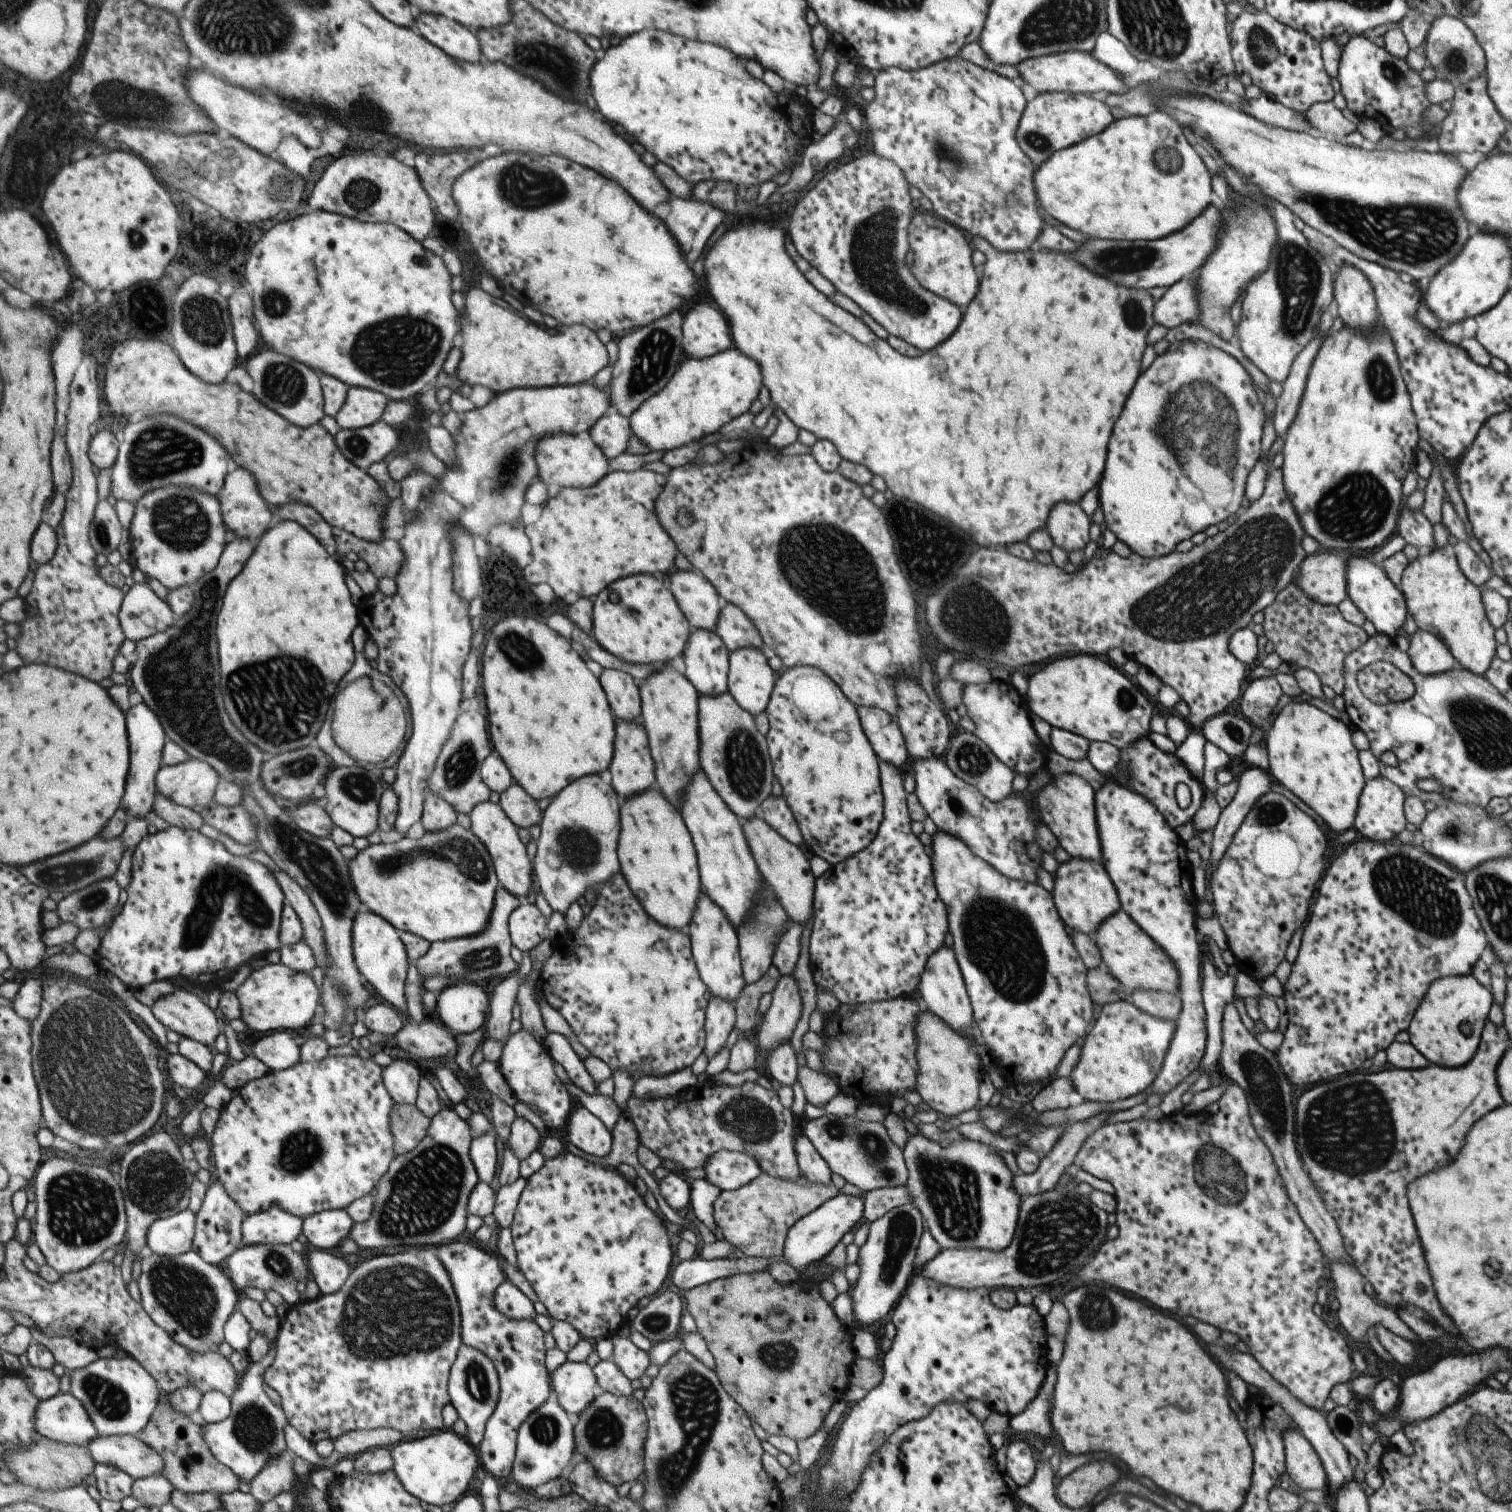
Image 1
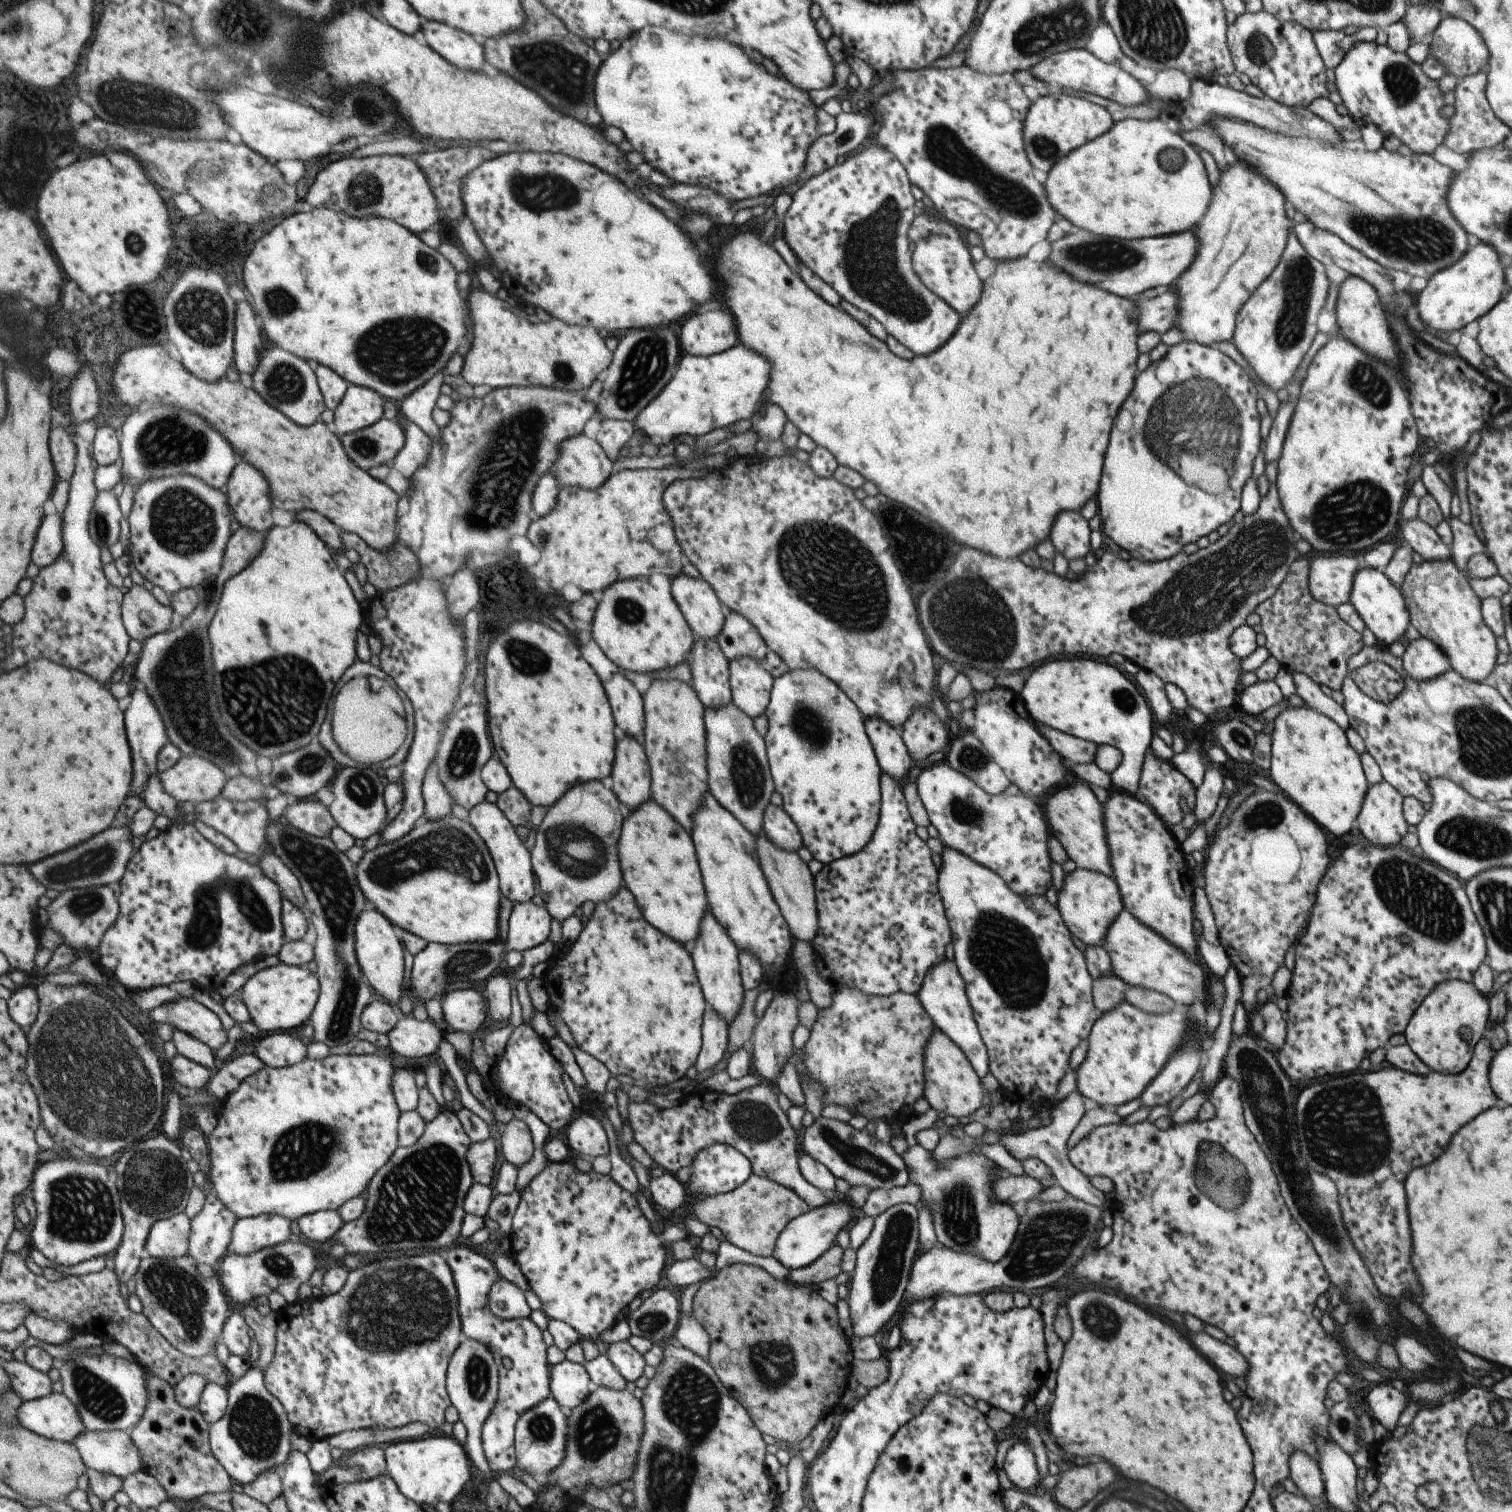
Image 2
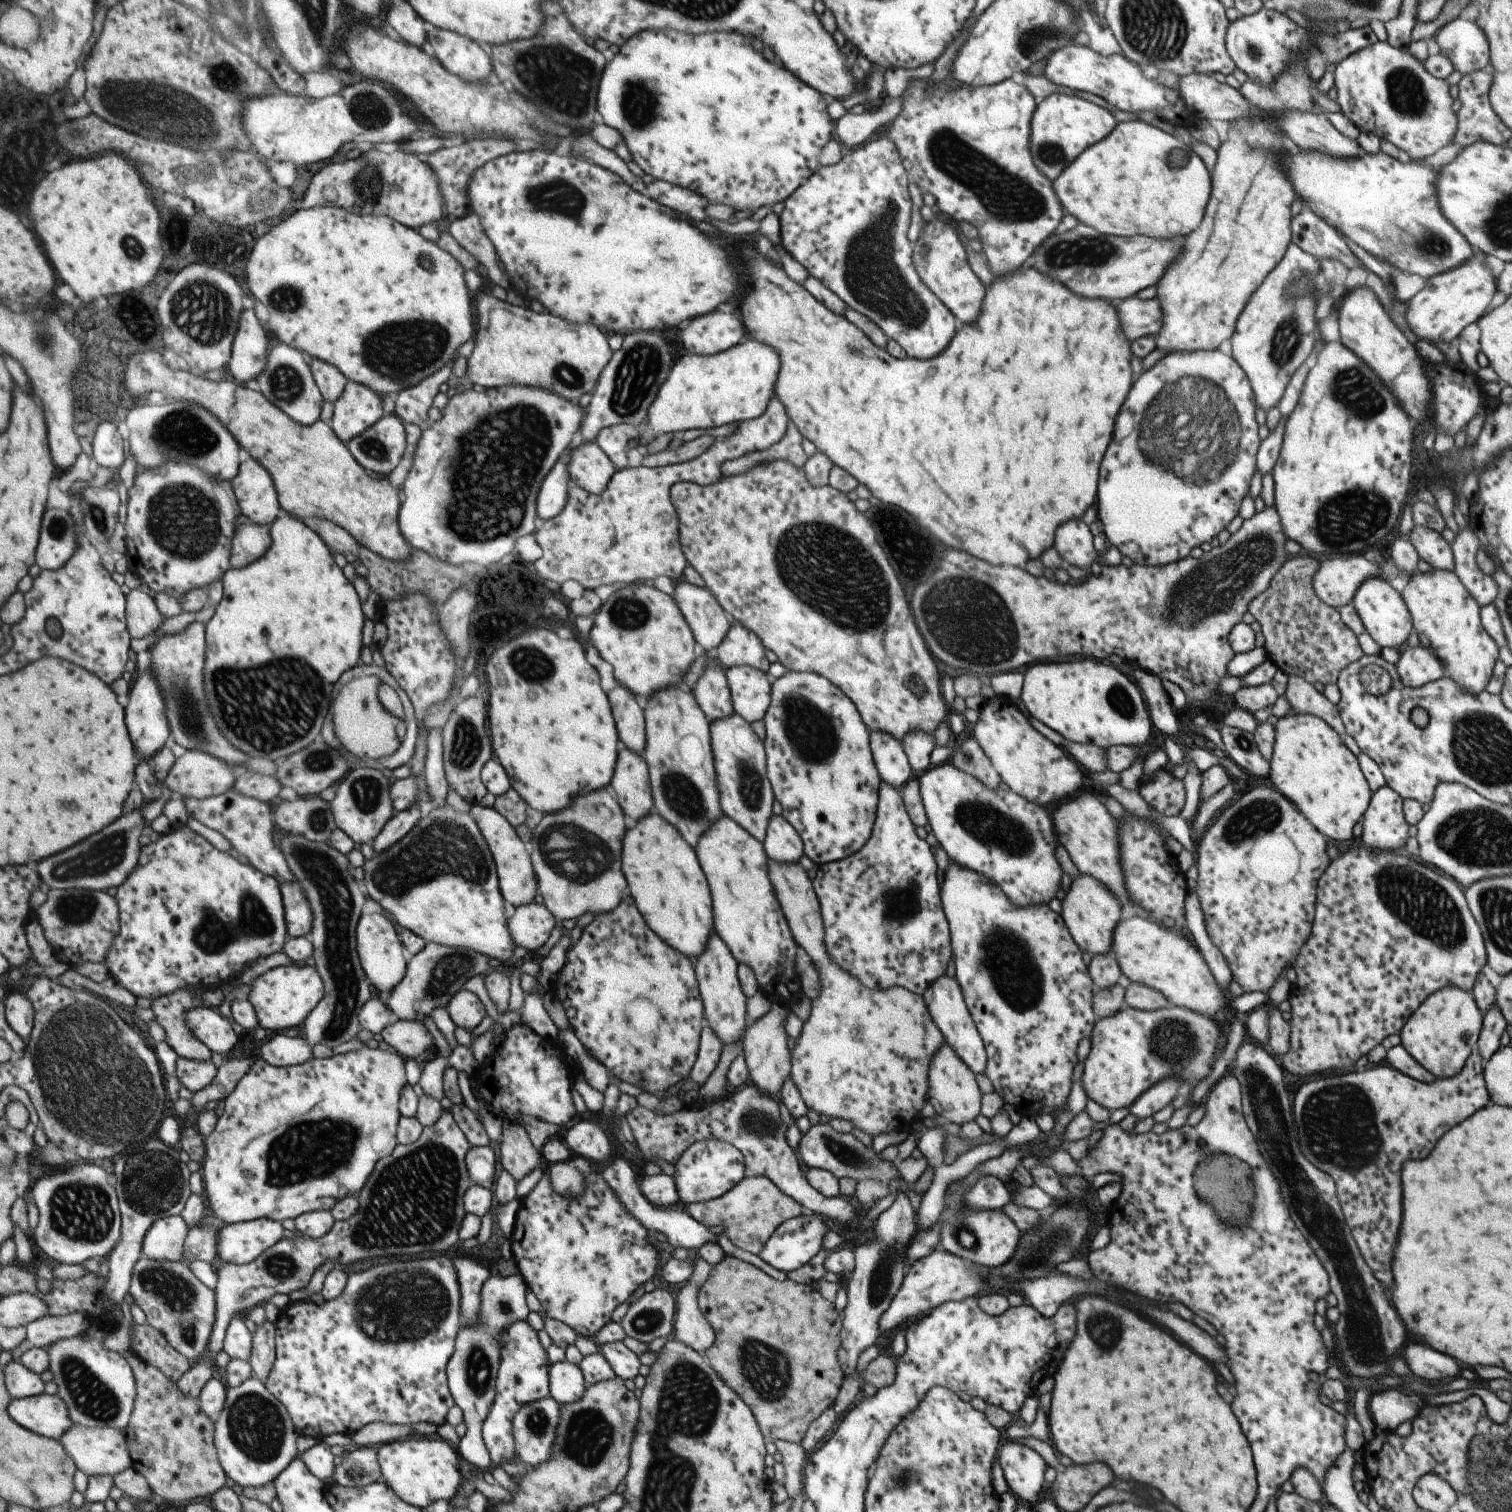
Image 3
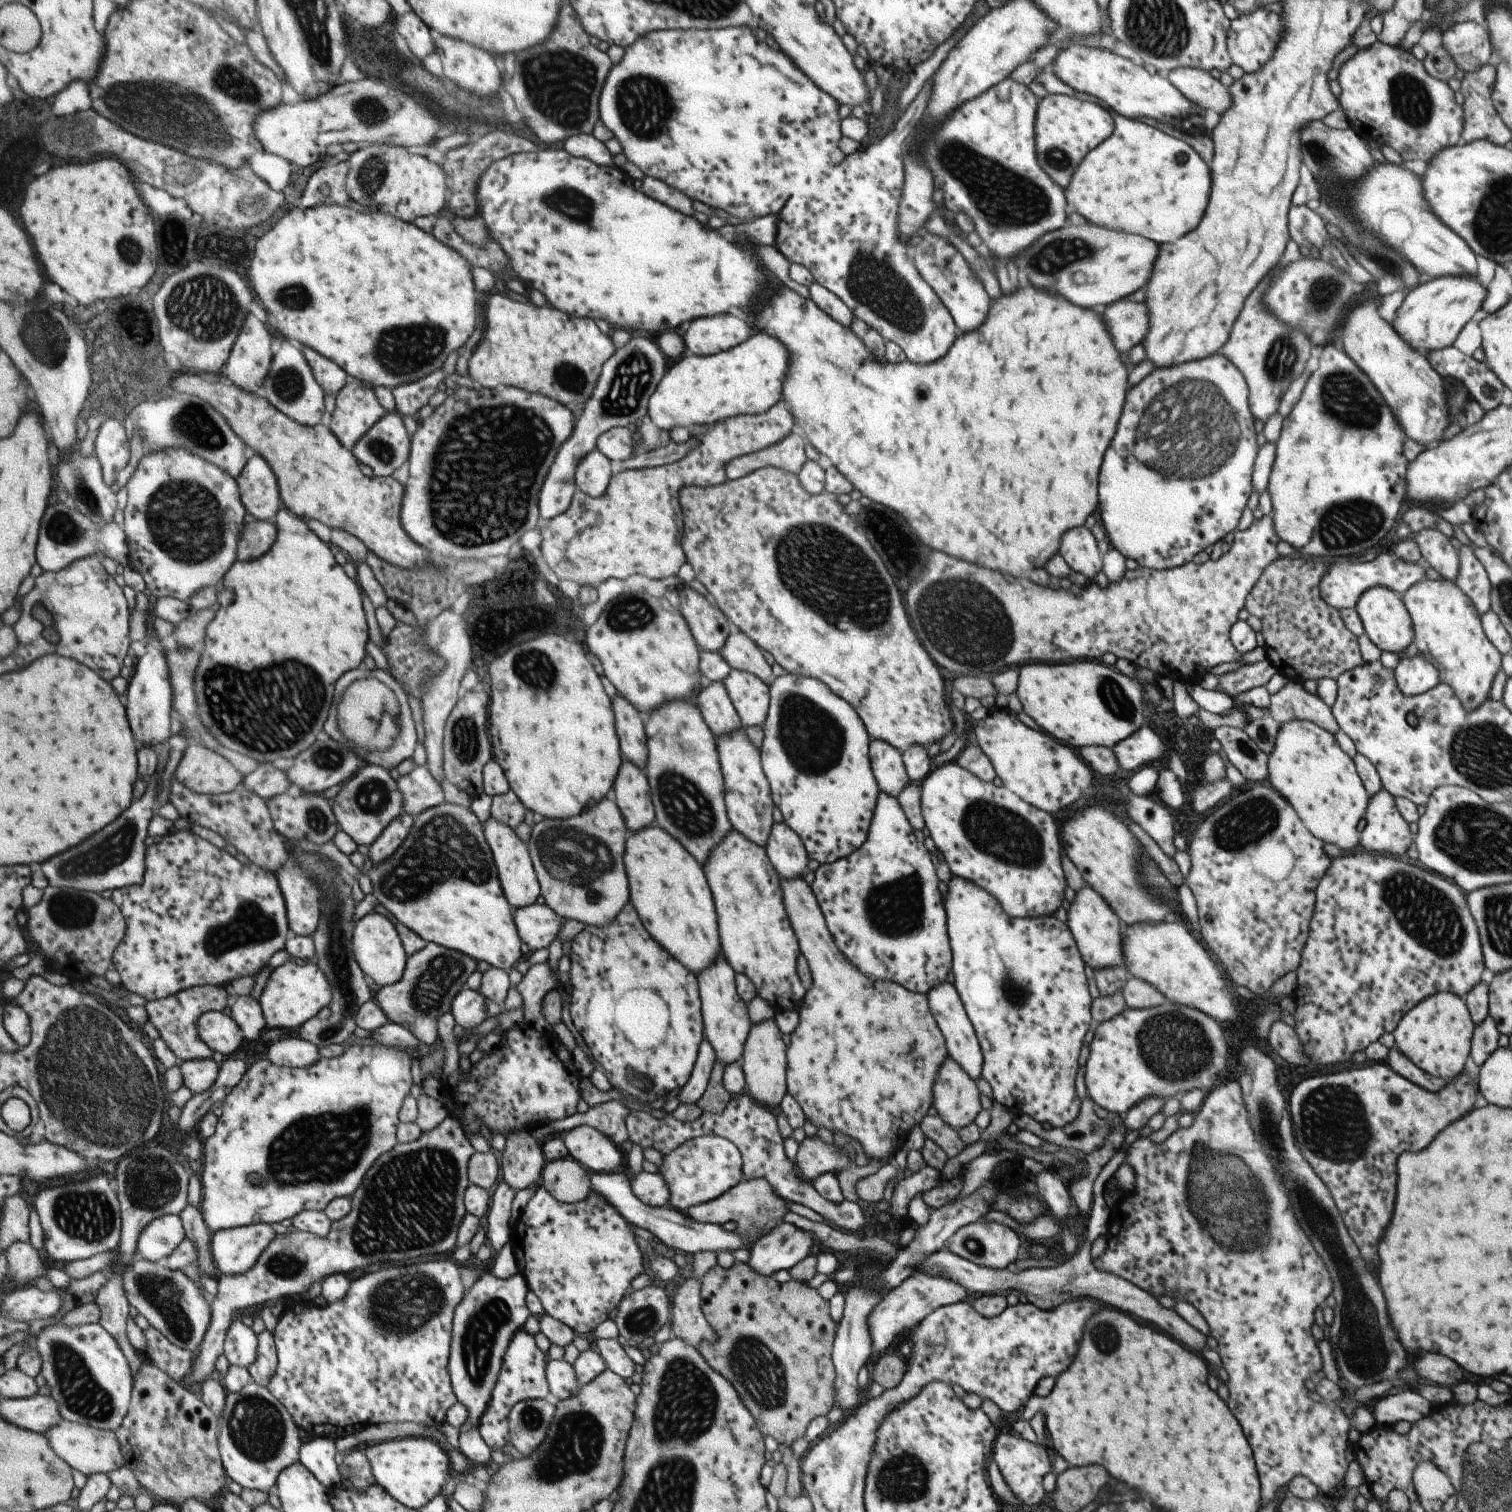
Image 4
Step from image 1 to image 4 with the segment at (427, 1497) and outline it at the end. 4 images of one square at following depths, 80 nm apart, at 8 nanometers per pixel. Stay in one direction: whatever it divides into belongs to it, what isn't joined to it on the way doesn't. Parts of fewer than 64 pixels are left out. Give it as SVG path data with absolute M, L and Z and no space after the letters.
M409 1437L382 1442L367 1448L366 1453L372 1462L377 1484L412 1509L427 1506L437 1494L442 1494L452 1478L459 1479L452 1468L447 1449L431 1437Z

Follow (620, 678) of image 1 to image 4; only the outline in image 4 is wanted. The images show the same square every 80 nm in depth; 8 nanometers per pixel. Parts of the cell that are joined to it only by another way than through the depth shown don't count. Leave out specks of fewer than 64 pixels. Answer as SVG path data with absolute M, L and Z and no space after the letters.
M615 696L615 714L624 756L646 770L649 750L646 719L643 718L646 714L631 706L631 702L625 700L623 696Z

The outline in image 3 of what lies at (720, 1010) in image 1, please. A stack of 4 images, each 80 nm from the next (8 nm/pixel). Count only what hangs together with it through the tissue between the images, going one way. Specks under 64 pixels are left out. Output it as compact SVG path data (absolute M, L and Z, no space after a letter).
M703 1026L702 1043L699 1046L698 1061L691 1070L691 1081L698 1084L698 1088L705 1083L717 1065L723 1044L713 1036L709 1026Z

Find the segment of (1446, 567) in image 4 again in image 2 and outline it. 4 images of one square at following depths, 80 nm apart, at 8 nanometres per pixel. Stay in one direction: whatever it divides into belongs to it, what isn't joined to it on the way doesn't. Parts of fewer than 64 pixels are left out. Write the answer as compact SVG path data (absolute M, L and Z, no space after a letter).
M1419 518L1413 520L1399 520L1401 540L1425 562L1433 560L1449 560L1450 548L1441 542L1439 536L1431 526L1421 522Z

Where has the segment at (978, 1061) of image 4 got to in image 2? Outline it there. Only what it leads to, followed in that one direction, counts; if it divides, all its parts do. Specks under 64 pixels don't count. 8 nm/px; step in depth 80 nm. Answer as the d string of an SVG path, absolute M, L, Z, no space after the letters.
M945 959L930 968L931 970L921 982L921 988L916 995L917 999L934 1027L939 1029L939 1032L943 1032L961 1050L961 1054L967 1058L978 1079L981 1079L988 1073L988 1058L973 1019L971 1006L965 996L963 980L953 961Z

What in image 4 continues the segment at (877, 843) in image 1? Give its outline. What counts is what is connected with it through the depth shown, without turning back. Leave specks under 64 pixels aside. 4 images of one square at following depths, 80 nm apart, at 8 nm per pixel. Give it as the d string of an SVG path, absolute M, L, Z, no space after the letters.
M879 791L863 844L839 861L819 865L814 870L814 878L810 887L818 902L832 941L839 949L839 952L847 959L847 962L850 962L861 974L867 975L876 981L897 983L908 991L925 995L930 988L942 983L947 978L947 972L949 972L952 963L952 954L948 943L946 914L943 908L942 896L937 887L937 876L934 875L935 859L931 857L922 842L917 842L913 831L914 828L909 824L896 797Z

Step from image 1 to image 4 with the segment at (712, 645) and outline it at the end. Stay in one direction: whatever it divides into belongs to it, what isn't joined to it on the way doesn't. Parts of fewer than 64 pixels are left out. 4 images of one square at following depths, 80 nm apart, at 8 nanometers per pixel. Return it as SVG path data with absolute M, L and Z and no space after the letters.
M710 681L707 686L703 686L695 705L714 738L741 727L737 711L733 708L722 681Z

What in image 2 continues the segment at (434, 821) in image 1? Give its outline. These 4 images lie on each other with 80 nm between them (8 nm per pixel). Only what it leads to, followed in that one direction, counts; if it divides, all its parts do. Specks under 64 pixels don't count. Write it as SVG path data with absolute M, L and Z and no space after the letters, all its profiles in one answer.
M437 760L431 762L427 770L426 781L424 782L424 799L426 800L426 819L441 820L449 816L453 808L453 800L449 790L439 778L439 766Z

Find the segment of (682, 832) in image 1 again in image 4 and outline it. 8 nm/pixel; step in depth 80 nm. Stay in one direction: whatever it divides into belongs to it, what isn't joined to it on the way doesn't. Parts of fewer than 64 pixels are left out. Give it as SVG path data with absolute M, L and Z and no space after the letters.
M655 824L641 829L639 834L630 833L629 838L625 858L631 878L631 902L639 910L647 930L651 930L651 936L663 942L687 970L697 974L719 952L717 918L703 870L699 872L695 858Z

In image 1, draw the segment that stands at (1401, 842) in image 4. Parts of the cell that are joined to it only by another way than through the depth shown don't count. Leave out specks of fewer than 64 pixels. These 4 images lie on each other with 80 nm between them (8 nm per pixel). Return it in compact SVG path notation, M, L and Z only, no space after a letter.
M1380 775L1373 780L1365 780L1365 786L1358 798L1357 810L1355 812L1354 830L1357 830L1371 842L1389 842L1395 840L1395 836L1404 830L1405 818L1403 813L1403 792Z

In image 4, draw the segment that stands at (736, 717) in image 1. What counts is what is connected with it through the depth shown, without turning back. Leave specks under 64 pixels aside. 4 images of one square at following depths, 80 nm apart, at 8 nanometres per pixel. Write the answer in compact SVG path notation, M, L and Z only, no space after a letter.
M743 726L714 738L724 786L724 805L730 826L741 836L763 847L771 825L773 801L770 786L761 768L759 748L746 737Z

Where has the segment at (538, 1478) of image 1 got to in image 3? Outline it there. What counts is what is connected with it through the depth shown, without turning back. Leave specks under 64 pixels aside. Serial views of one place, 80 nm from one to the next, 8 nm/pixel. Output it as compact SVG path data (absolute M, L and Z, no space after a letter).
M552 1397L525 1404L515 1414L517 1459L523 1461L527 1468L535 1468L551 1460L561 1418L562 1406Z

